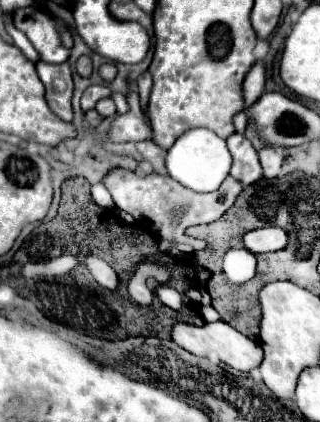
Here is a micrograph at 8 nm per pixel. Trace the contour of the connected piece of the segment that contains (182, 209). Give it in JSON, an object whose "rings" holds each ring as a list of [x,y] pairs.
{"rings":[[[113,169],[105,177],[103,183],[109,189],[115,205],[121,211],[133,215],[135,223],[149,229],[159,239],[189,243],[195,249],[195,253],[203,251],[207,245],[205,245],[205,241],[187,237],[185,229],[191,227],[191,225],[217,221],[235,203],[237,195],[243,189],[243,185],[239,181],[235,181],[233,177],[227,177],[217,191],[195,193],[195,191],[187,191],[187,187],[183,187],[181,183],[175,183],[175,179],[171,179],[171,177],[163,177],[163,175],[157,175],[157,173],[137,175],[137,173],[129,173],[129,171],[123,171],[123,169]]]}

